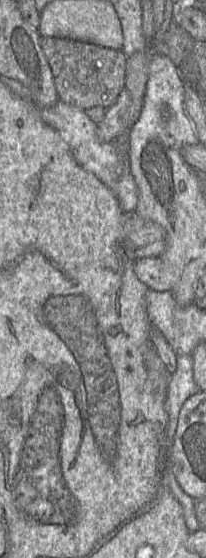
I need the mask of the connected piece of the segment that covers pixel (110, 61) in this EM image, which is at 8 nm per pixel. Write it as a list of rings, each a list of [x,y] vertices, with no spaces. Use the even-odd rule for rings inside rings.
[[[41,36],[40,40],[59,99],[82,110],[95,106],[108,109],[116,102],[126,81],[127,56],[121,50],[62,37]]]

